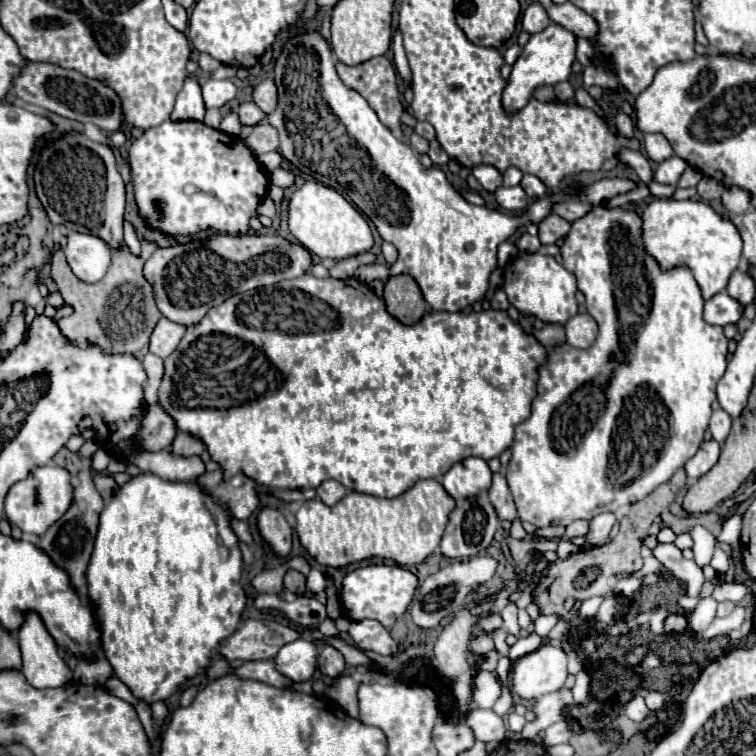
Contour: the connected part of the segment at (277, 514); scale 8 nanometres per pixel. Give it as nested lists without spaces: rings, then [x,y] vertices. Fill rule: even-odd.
[[[262,507],[258,515],[258,529],[260,535],[270,543],[270,547],[280,555],[286,557],[292,549],[292,527],[286,521],[284,513],[272,507]]]

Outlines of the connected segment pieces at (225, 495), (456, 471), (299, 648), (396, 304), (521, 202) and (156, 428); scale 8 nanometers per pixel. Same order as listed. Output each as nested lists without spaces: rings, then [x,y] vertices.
[[[218,469],[212,473],[204,473],[196,481],[200,485],[204,485],[214,497],[228,503],[228,507],[236,519],[248,519],[260,505],[260,495],[256,491],[256,483],[250,477],[246,477],[242,471],[226,481],[224,471]]]
[[[468,457],[454,463],[442,477],[442,487],[454,499],[466,499],[470,495],[478,495],[486,491],[492,483],[492,471],[488,463],[480,457]]]
[[[296,639],[292,643],[286,643],[278,651],[278,655],[274,657],[274,663],[282,675],[300,683],[300,681],[308,681],[314,675],[316,655],[318,655],[318,649],[314,647],[312,641]]]
[[[396,275],[386,281],[384,301],[388,313],[404,325],[416,323],[426,313],[426,301],[410,275]]]
[[[498,187],[494,191],[494,197],[506,211],[522,211],[528,205],[528,197],[522,187]]]
[[[146,407],[140,433],[136,437],[136,443],[148,451],[162,451],[168,449],[176,435],[176,423],[162,411],[162,407]]]

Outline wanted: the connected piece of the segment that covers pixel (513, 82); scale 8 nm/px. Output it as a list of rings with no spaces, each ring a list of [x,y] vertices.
[[[550,23],[544,31],[534,33],[512,67],[512,75],[508,79],[508,85],[502,97],[504,109],[508,113],[522,109],[532,97],[534,87],[538,85],[556,85],[560,81],[566,81],[572,73],[574,61],[576,61],[576,35],[570,35],[570,31],[566,31],[564,27],[558,27],[558,23]]]

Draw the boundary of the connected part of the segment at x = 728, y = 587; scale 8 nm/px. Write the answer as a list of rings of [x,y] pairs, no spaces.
[[[716,583],[712,597],[716,601],[732,601],[732,603],[740,603],[742,597],[746,595],[746,587],[740,583]]]

